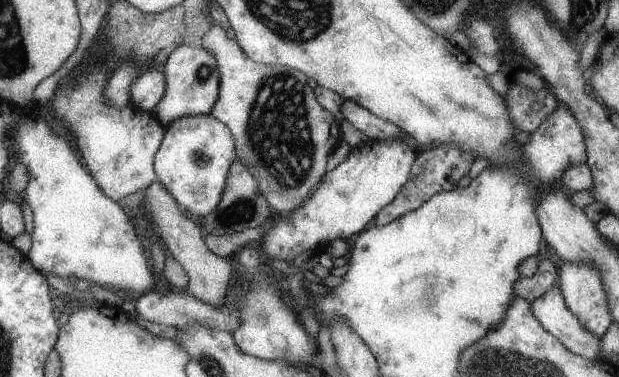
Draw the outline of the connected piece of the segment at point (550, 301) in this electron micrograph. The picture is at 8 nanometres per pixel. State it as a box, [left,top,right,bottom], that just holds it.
[529,285,600,360]

